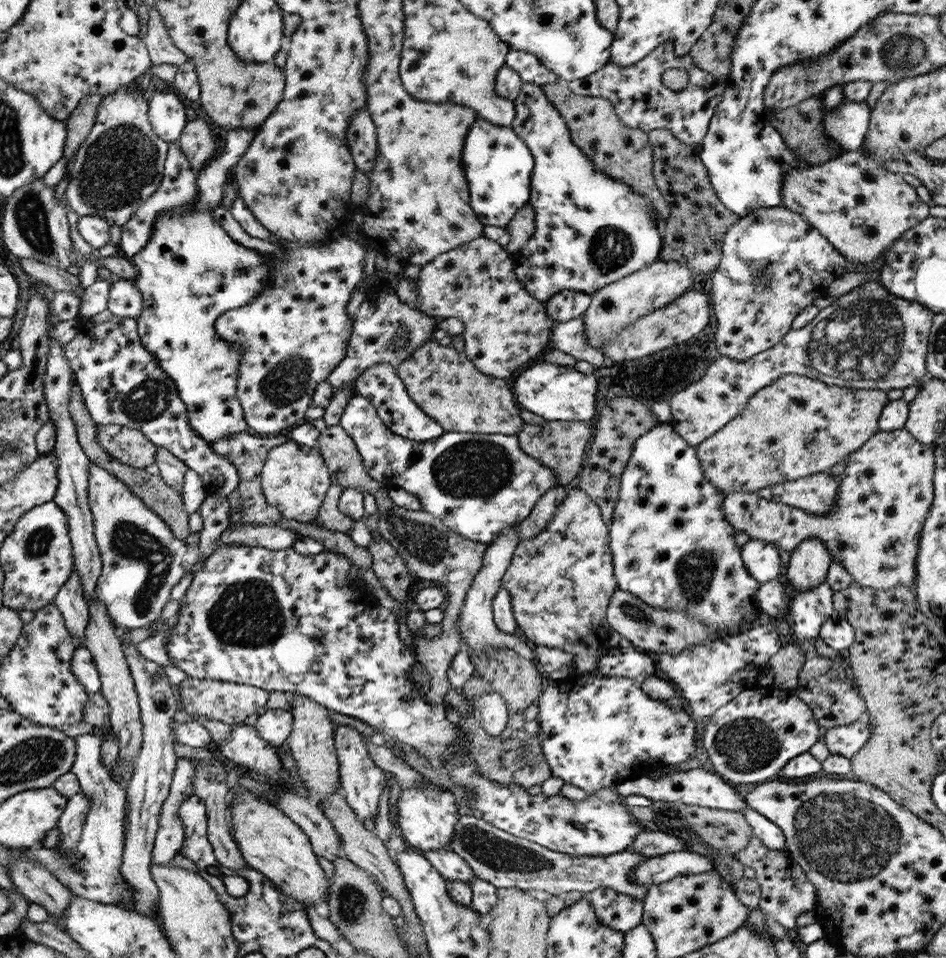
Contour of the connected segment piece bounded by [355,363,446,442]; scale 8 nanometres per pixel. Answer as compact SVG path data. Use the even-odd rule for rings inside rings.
M380 363L367 368L362 376L356 380L356 394L367 398L377 409L391 431L397 432L404 438L426 442L438 438L444 431L443 426L428 416L411 398L402 380L397 376L397 371L390 363Z

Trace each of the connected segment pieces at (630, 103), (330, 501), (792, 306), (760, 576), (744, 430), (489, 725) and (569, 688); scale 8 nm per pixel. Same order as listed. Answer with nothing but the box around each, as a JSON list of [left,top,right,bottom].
[[566,40,730,145],[310,485,355,534],[711,205,848,360],[741,539,780,584],[696,375,889,495],[468,693,509,736],[536,670,696,794]]

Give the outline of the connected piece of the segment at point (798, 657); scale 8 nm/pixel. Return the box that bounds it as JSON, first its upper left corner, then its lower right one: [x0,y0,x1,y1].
[768,645,807,689]

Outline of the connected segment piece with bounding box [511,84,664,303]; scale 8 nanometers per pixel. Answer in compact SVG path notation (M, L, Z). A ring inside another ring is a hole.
M525 84L514 103L517 118L511 127L525 140L536 160L532 177L532 200L529 201L535 214L536 230L521 250L512 253L516 257L512 257L516 276L522 286L534 298L546 303L554 294L563 290L591 295L660 260L664 222L659 224L657 221L653 204L640 193L635 193L625 182L614 180L597 170L592 160L573 143L560 112L546 98L541 85Z

